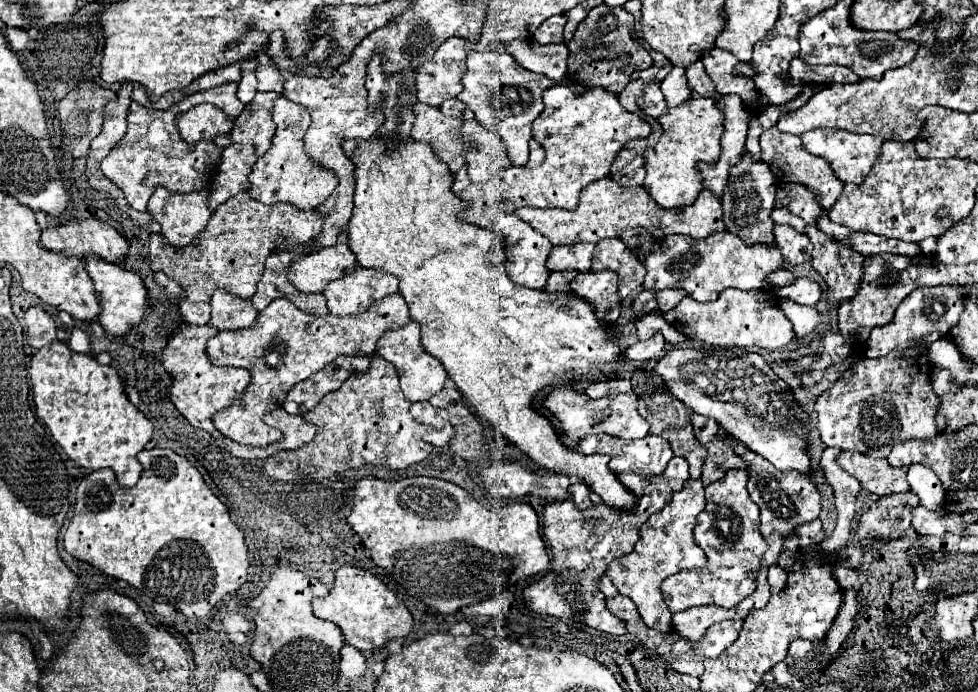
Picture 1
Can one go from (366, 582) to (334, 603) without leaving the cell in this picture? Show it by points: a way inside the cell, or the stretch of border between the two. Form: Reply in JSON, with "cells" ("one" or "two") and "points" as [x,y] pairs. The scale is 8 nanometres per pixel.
{"cells":"one","points":[[353,600]]}

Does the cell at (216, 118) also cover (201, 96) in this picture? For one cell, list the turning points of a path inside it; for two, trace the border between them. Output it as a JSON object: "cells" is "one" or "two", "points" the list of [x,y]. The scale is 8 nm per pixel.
{"cells":"two","points":[[181,115],[192,109],[192,107],[197,107],[201,104],[212,104],[213,106],[220,107],[228,117],[235,120]]}

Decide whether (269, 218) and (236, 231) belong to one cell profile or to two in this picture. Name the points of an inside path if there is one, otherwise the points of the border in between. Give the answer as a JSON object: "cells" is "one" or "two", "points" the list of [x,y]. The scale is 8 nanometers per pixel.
{"cells":"one","points":[[272,221],[255,225]]}

